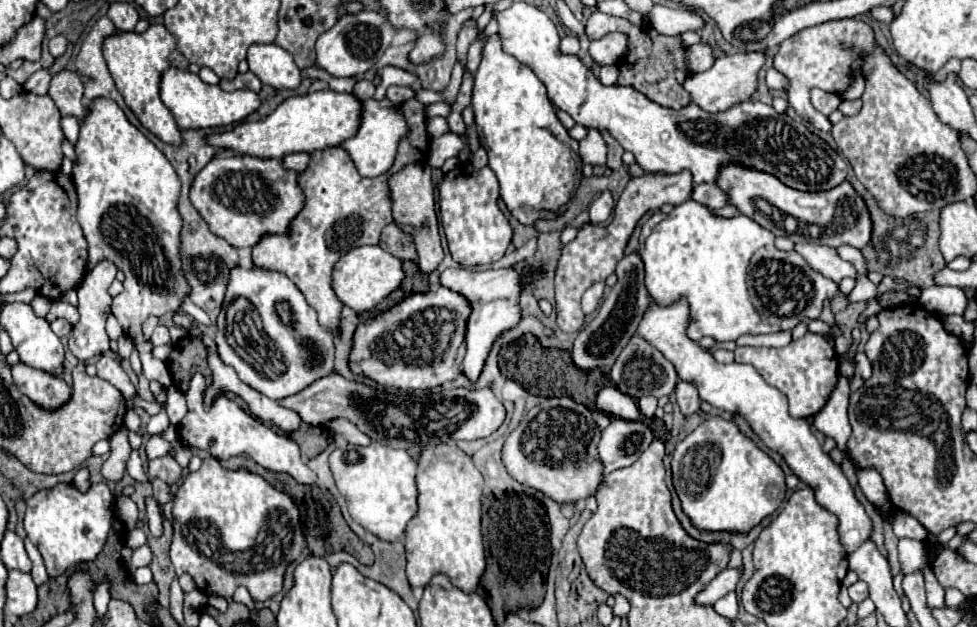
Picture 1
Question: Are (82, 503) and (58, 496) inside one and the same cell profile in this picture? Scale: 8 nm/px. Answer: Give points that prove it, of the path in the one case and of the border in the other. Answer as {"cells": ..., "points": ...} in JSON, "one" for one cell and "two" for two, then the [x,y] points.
{"cells":"one","points":[[70,507]]}

